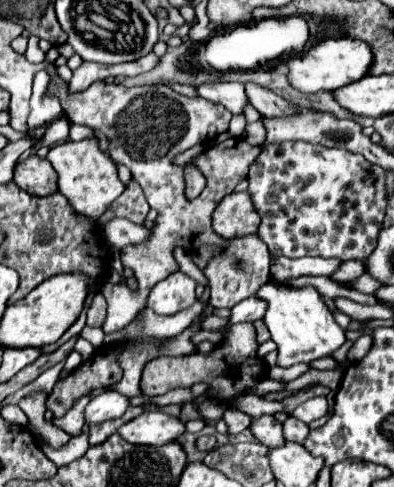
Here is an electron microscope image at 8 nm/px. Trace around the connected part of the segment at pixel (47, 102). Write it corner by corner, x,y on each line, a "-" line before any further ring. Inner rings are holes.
40,70
34,78
34,94
30,98
30,118
28,118
28,126
34,128
36,124
44,124
44,122
52,122
54,116
58,116
58,112
62,110
60,100
56,96
48,94
48,86
52,82
52,76
46,70

